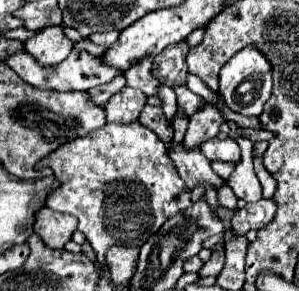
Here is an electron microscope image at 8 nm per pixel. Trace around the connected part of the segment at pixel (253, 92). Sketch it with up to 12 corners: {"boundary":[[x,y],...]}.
{"boundary":[[244,47],[220,71],[226,105],[258,117],[272,91],[270,61]]}

